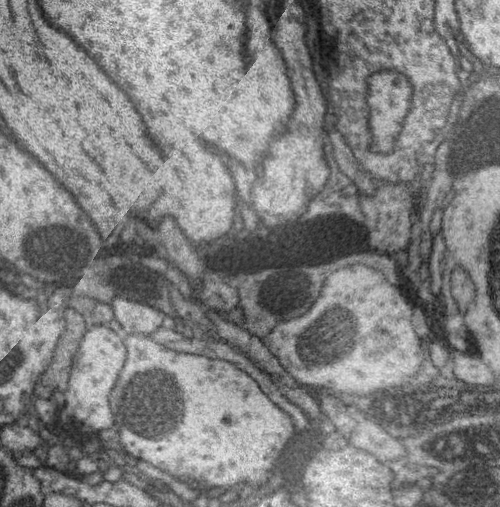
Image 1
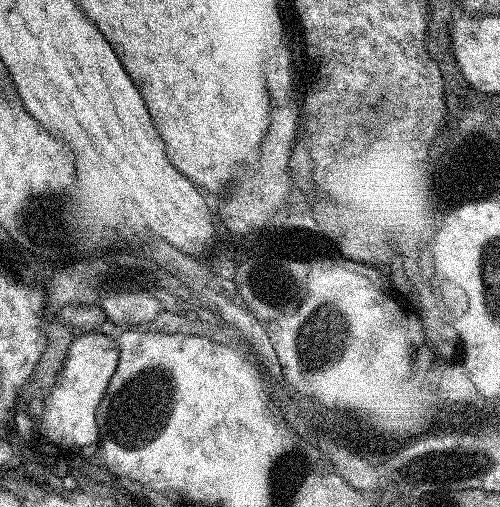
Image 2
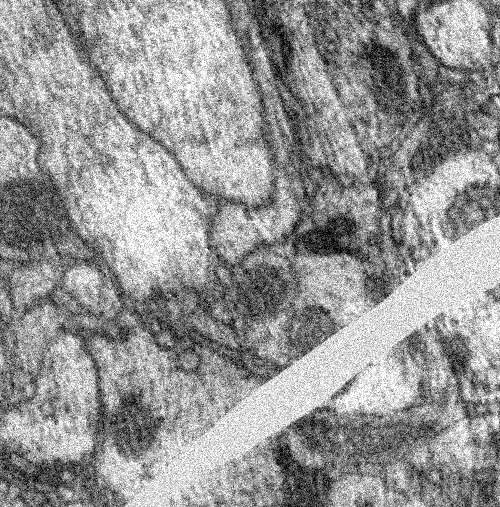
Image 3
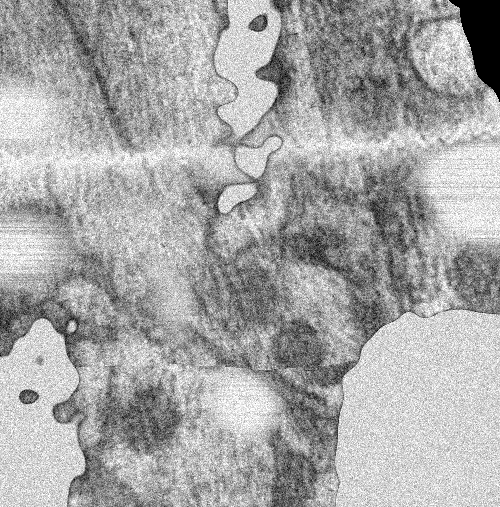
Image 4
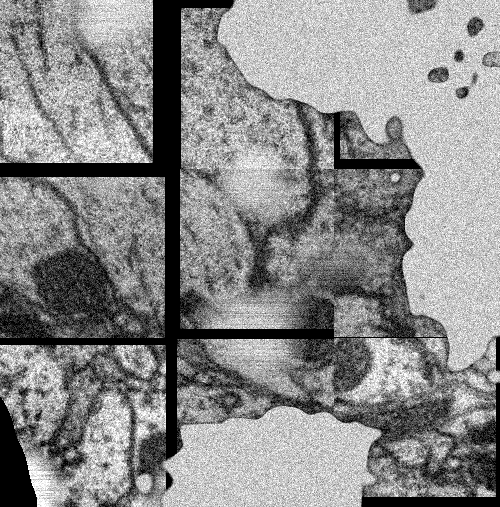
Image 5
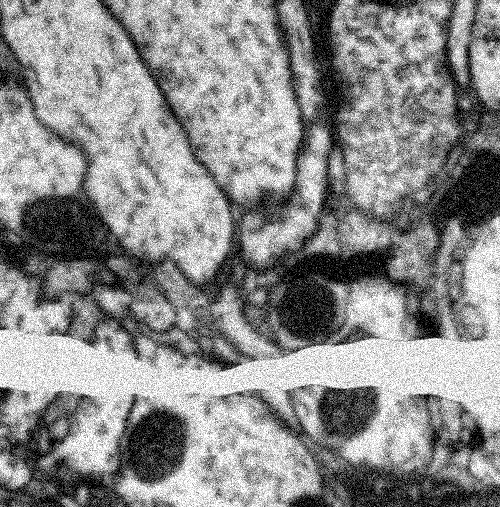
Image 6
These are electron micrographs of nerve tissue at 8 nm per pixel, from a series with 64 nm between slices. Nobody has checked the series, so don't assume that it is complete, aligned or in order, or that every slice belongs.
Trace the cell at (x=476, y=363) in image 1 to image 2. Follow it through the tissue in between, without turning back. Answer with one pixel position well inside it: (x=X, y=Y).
(x=454, y=384)

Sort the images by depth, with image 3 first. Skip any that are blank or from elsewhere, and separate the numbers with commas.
3, 4, 5, 6, 2, 1

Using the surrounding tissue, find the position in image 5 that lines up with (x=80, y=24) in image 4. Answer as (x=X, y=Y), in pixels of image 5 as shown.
(x=105, y=64)

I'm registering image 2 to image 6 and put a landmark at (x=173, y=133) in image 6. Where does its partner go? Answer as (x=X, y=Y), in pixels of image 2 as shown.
(x=151, y=140)

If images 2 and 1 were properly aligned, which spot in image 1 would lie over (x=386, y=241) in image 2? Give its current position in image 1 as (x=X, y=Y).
(x=411, y=217)

